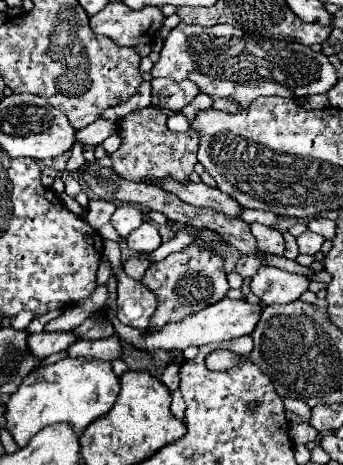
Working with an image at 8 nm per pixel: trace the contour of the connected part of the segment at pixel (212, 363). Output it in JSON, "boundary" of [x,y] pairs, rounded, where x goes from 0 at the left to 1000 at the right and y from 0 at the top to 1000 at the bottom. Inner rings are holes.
{"boundary":[[[624,753],[606,770],[601,770],[601,787],[612,796],[647,796],[647,791],[671,791],[688,783],[694,770],[682,770],[676,757],[665,753]]]}

